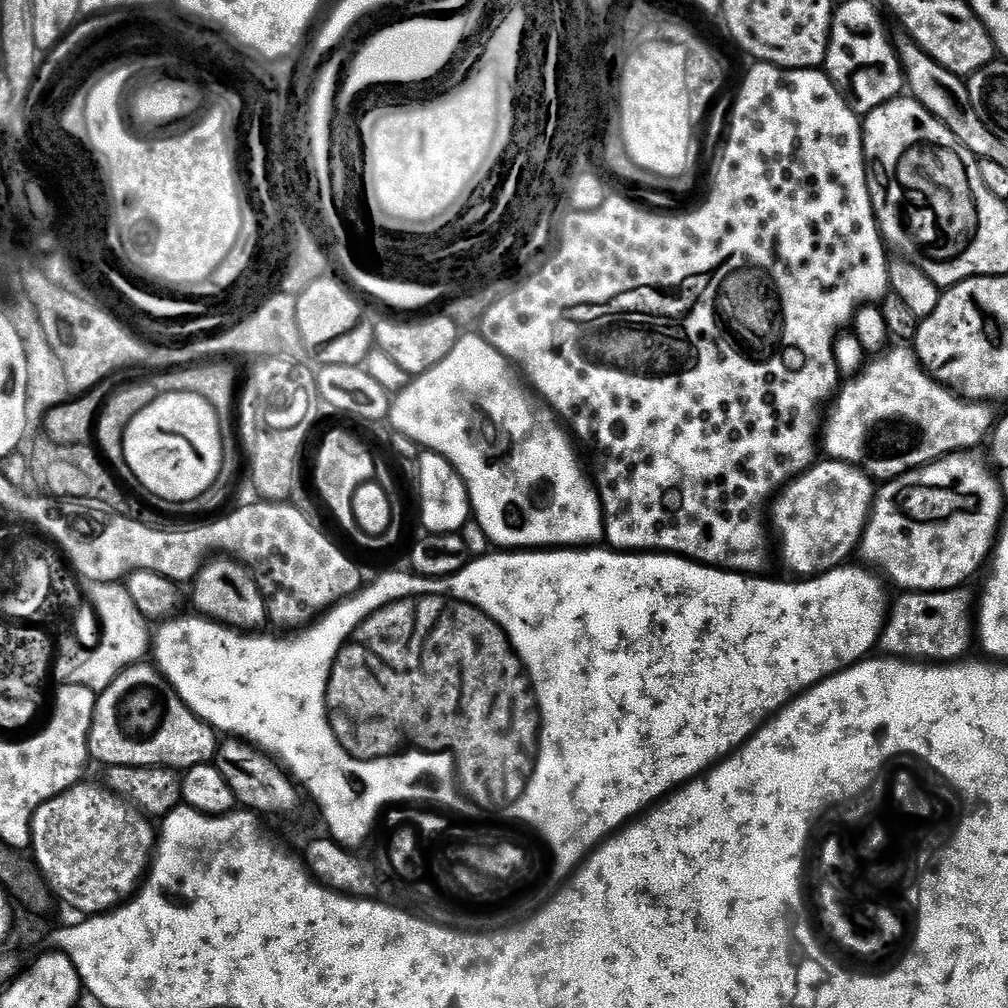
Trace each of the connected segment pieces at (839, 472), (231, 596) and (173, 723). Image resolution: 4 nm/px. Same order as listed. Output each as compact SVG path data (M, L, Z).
M825 459L825 464L813 463L795 478L788 480L779 489L780 497L772 504L772 524L780 539L780 560L796 578L811 578L828 569L837 567L848 552L848 547L859 539L864 530L864 521L870 511L870 501L874 495L869 477L859 468L844 464L841 460Z
M212 558L197 571L191 581L192 604L197 613L216 620L220 624L226 624L230 628L241 630L260 630L268 620L268 611L264 595L258 590L258 582L248 569L238 560L231 558Z
M151 663L132 664L104 692L96 698L96 709L88 731L88 755L100 766L124 764L128 768L166 768L183 770L199 764L215 761L218 747L218 733L206 721L200 720L166 687L159 671Z

